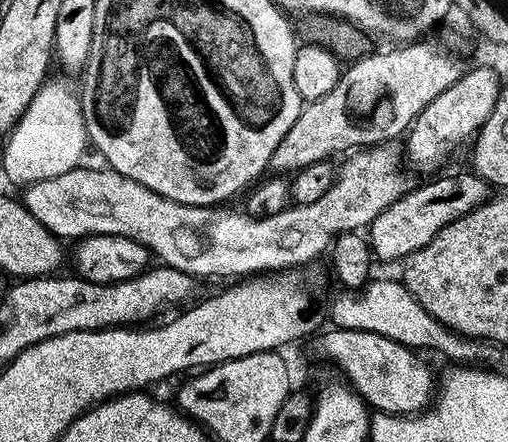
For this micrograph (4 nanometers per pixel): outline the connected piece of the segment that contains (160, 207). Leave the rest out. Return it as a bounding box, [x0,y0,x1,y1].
[23,145,411,277]

